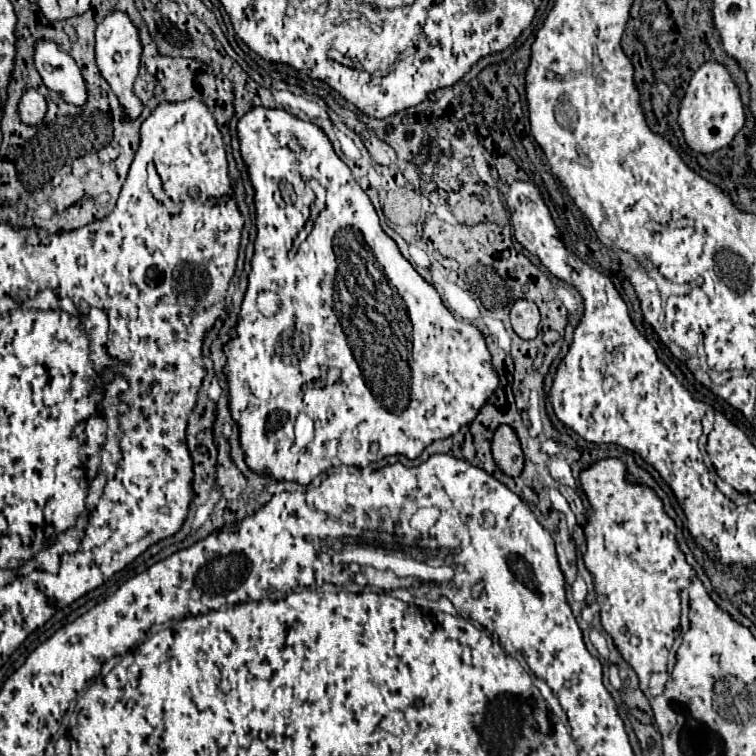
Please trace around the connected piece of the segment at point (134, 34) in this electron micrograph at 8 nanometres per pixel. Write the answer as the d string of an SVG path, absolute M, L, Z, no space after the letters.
M114 11L110 13L98 27L96 27L96 63L102 73L102 77L108 81L112 91L118 95L122 107L130 117L138 117L142 113L142 103L136 99L133 92L133 84L138 75L138 63L140 63L140 39L138 29L132 25L126 13Z

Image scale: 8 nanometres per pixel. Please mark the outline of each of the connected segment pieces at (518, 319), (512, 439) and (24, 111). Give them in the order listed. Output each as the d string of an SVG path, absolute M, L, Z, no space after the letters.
M520 299L510 309L510 321L512 321L512 329L516 331L516 335L530 341L530 339L534 339L538 335L540 311L538 311L536 303Z
M500 425L494 433L492 439L492 455L496 465L508 475L518 479L522 475L524 469L524 453L520 447L520 441L514 433L512 427L508 425Z
M28 89L22 99L20 99L20 105L18 105L18 111L20 111L20 119L26 123L26 125L40 125L46 117L46 99L34 91L34 89Z

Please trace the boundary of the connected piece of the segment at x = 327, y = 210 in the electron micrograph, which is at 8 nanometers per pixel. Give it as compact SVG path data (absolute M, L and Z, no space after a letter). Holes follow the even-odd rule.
M252 107L240 121L238 121L238 139L240 139L240 153L248 169L248 179L254 189L254 205L256 205L256 243L254 243L254 257L252 257L252 271L248 275L248 289L242 299L240 317L234 327L234 335L224 343L224 355L226 355L226 367L224 373L228 377L228 393L230 393L230 413L240 429L240 447L244 451L246 465L258 473L268 475L276 481L294 481L298 485L308 485L312 479L316 479L322 471L336 467L336 465L349 465L368 467L372 461L380 461L384 457L392 455L404 455L410 461L416 459L430 443L448 439L460 431L460 427L470 425L480 409L490 401L494 391L500 385L498 373L492 367L492 357L486 347L484 335L478 327L472 323L464 323L462 319L456 319L446 305L442 303L438 291L410 265L410 261L400 253L394 239L390 239L382 227L378 213L366 195L366 191L356 183L352 177L352 171L348 165L334 153L330 139L326 133L310 123L302 121L296 115L284 111L284 109L268 109L268 107ZM304 177L314 177L326 187L326 203L324 209L318 213L318 217L312 221L312 225L306 225L308 211L310 211L310 189L306 187ZM260 291L278 291L282 297L282 307L274 317L264 317L256 307L256 295ZM366 373L378 373L378 393L374 393L370 381L366 379ZM304 411L314 419L314 439L300 449L296 455L292 453L294 443L294 421L296 415Z

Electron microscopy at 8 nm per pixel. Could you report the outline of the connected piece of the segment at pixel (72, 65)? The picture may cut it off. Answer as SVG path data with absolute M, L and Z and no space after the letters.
M38 41L34 53L36 69L44 81L44 85L52 91L58 91L60 97L76 107L86 105L88 93L84 77L76 65L76 61L58 49L56 43Z

